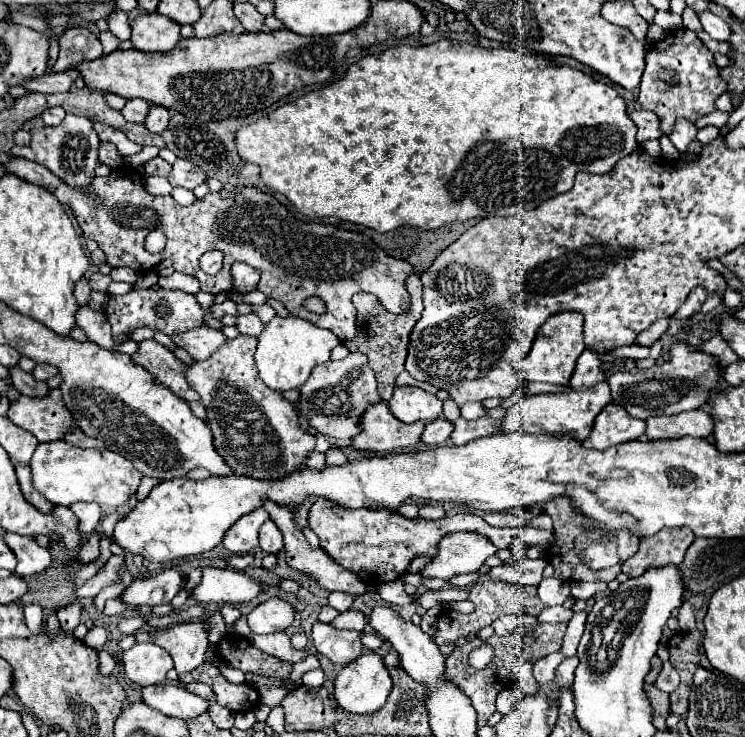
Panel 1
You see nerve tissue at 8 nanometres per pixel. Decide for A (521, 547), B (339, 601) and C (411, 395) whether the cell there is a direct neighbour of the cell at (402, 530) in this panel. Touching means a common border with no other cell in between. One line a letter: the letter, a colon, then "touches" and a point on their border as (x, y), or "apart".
A: touches (522, 540)
B: apart
C: apart

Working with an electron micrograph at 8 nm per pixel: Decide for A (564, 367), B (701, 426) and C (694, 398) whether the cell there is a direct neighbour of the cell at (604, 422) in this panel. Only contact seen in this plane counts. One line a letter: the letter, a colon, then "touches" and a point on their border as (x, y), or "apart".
A: apart
B: touches (646, 429)
C: touches (627, 410)

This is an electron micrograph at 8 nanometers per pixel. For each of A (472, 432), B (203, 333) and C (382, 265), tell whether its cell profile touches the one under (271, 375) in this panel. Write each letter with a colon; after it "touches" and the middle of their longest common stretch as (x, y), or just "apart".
A: apart
B: apart
C: touches (317, 326)

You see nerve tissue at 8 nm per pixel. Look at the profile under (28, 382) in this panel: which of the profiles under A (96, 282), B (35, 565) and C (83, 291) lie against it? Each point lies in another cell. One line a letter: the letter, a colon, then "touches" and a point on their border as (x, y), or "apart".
A: apart
B: apart
C: apart

